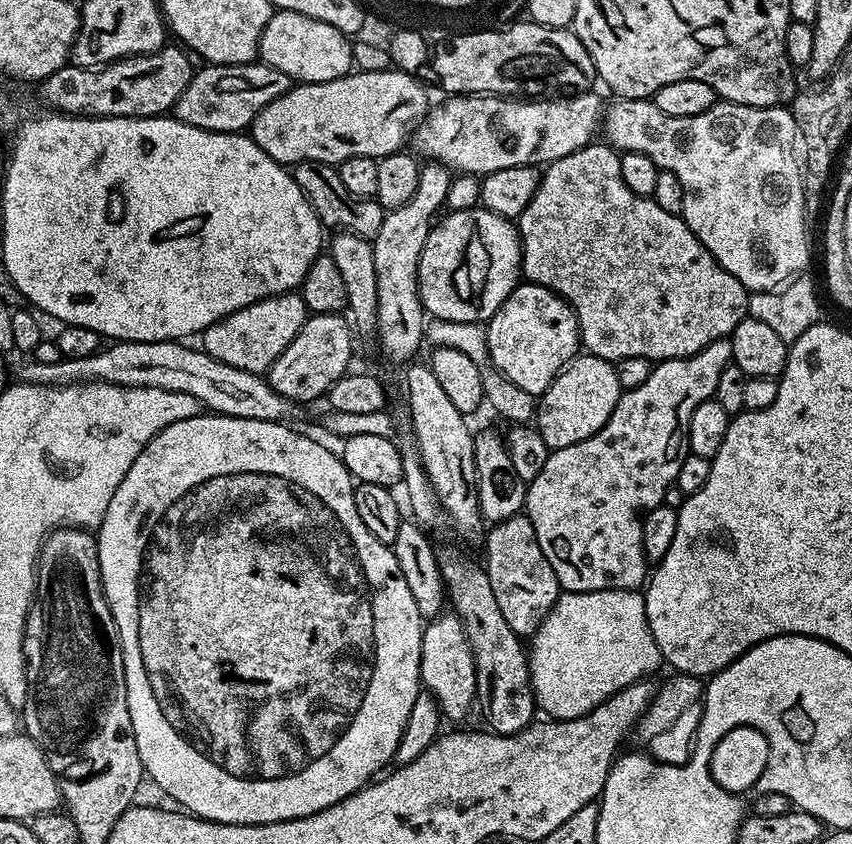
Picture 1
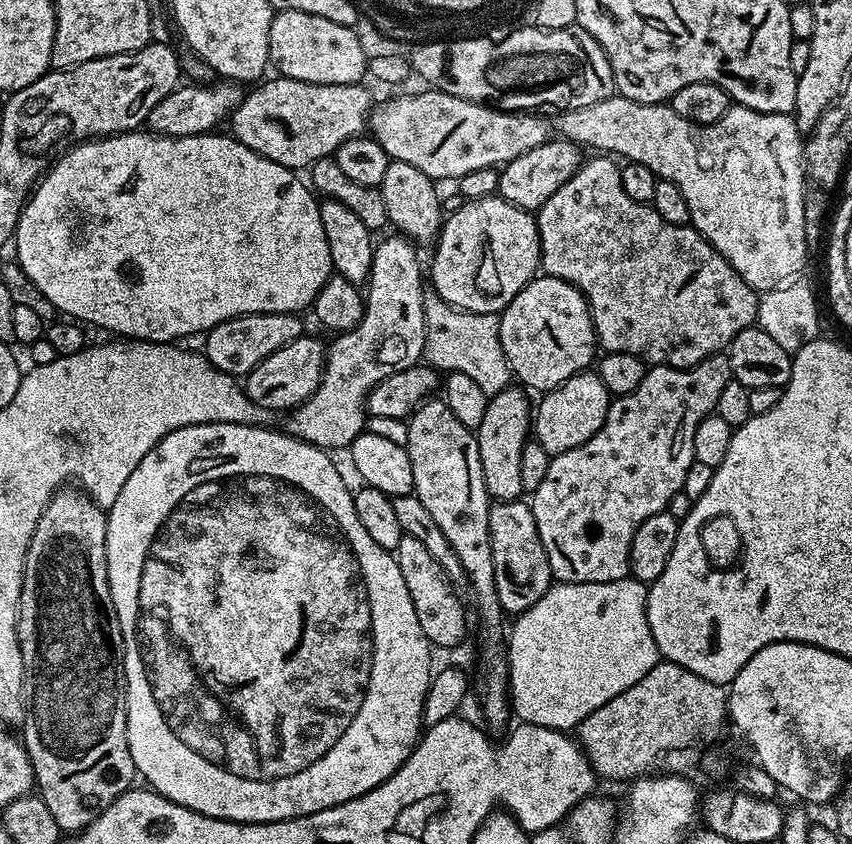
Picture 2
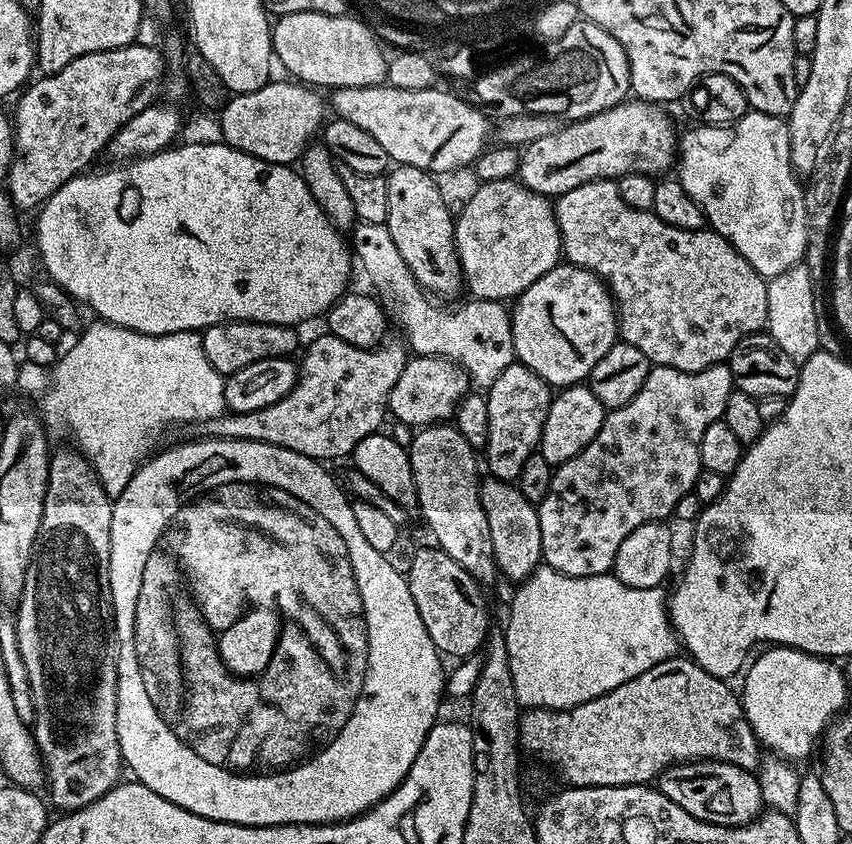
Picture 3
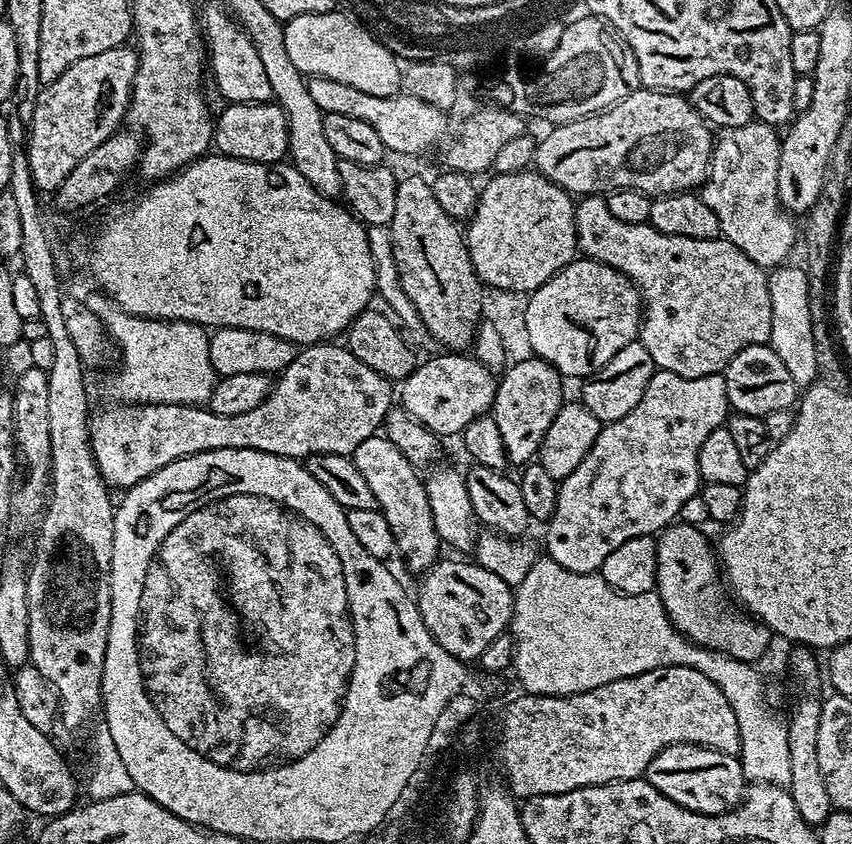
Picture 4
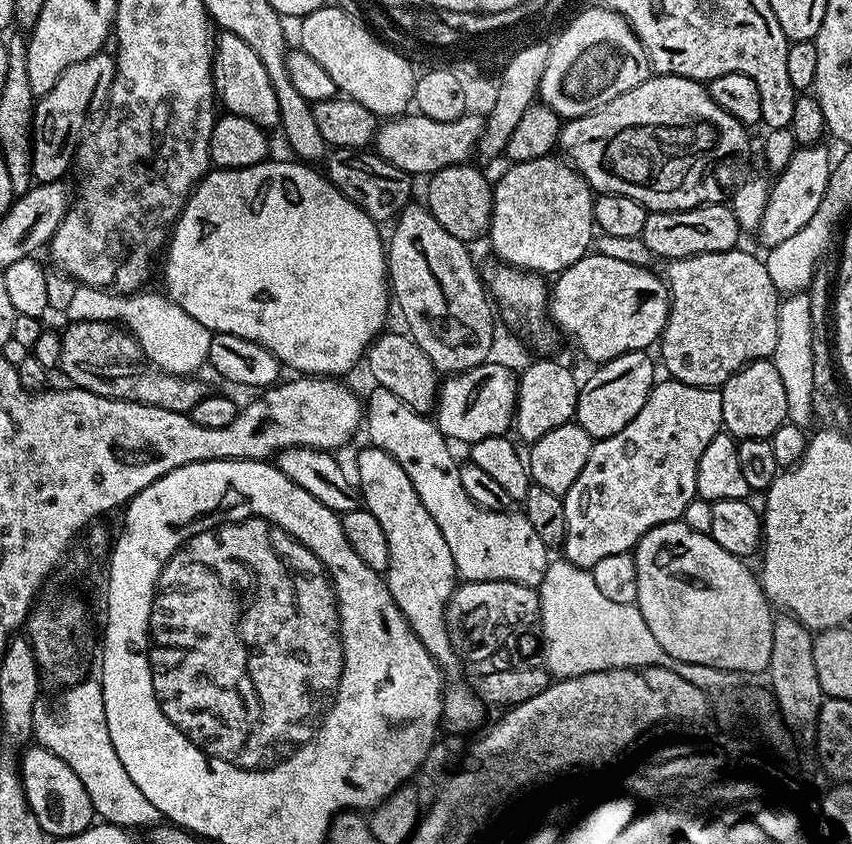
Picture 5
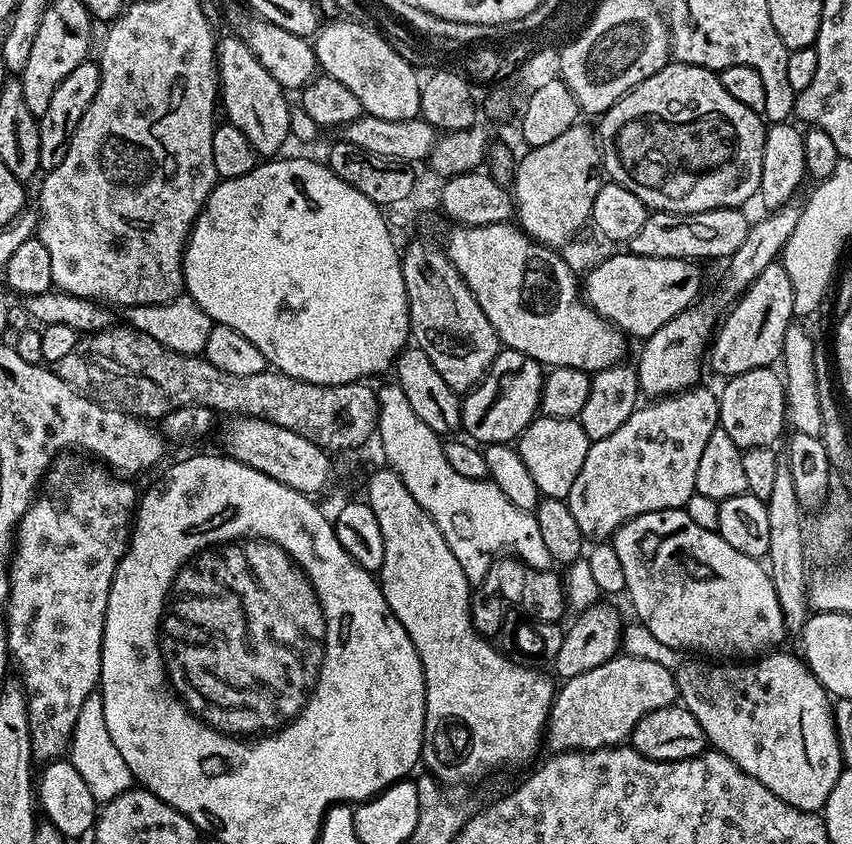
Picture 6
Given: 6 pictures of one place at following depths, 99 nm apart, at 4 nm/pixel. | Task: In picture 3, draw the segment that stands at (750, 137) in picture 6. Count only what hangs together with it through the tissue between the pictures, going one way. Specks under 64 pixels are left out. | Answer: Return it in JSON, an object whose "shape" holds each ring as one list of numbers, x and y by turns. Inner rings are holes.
{"shape":[[632,98,538,138,519,153,520,183,539,196,555,198,595,180,616,180,626,174,659,177,678,160,678,131,660,108,659,103]]}

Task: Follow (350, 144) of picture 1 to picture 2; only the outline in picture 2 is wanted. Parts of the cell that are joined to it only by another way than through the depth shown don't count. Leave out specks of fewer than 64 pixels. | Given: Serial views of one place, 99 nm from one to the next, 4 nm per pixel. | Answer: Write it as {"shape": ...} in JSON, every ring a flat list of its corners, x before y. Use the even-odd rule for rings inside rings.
{"shape":[[277,75,276,80,265,79,257,83,253,92,245,95,244,101,232,111,230,117,231,135,242,146,278,162,293,170,307,169,318,158,332,156,352,136,365,131,366,121,370,115,370,103,360,90,350,90,347,84,311,84,301,80,292,80,288,76]]}

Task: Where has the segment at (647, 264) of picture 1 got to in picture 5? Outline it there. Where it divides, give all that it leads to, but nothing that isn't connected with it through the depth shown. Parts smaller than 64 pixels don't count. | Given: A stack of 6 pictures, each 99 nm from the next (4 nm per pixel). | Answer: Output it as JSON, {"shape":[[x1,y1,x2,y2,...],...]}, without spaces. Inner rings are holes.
{"shape":[[739,247,725,252,694,254,681,260,669,260,663,279,668,286,670,303,668,321,658,341,659,363,669,377,690,386,719,389,732,375,752,360,769,359,778,346,778,312,781,293,776,291,774,282,766,270,763,259,758,255,740,252]]}

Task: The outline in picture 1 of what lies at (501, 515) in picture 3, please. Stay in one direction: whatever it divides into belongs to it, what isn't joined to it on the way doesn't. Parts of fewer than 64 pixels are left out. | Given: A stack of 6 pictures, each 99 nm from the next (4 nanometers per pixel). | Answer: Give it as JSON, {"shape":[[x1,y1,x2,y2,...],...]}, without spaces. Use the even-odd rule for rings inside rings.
{"shape":[[521,514,506,518,501,524,491,525,487,529,483,544,484,552,488,555,486,571,490,578,490,586,494,589,494,598,498,598,498,607,502,609,502,615,505,616,510,630,514,630,521,638,530,638,536,633,546,614,550,614,562,591,550,562,546,562,546,554,542,554,542,546,538,546,538,534,534,534,534,526,528,521,527,515]]}

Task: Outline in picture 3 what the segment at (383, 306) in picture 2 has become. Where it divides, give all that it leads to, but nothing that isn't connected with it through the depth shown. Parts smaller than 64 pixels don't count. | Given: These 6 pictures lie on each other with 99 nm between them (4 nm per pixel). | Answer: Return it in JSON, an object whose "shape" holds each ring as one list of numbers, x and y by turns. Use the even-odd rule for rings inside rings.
{"shape":[[323,334,312,345,303,349,298,360,298,379,294,390,282,398,282,402,274,402,274,406,266,406,266,410,254,410,250,414,228,412,214,419,207,419,199,425,201,437,217,440,245,440,246,442,270,442,274,446,282,446,286,450,294,450,298,454,306,454,321,462,336,460,339,456,351,457,352,451,362,442,362,438,381,431,384,416,388,412,390,390,394,390,394,382,402,374,410,359,409,349,403,339,385,339,374,348,359,348,344,342,331,334]]}

